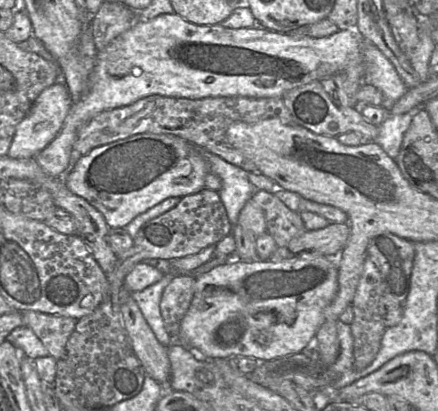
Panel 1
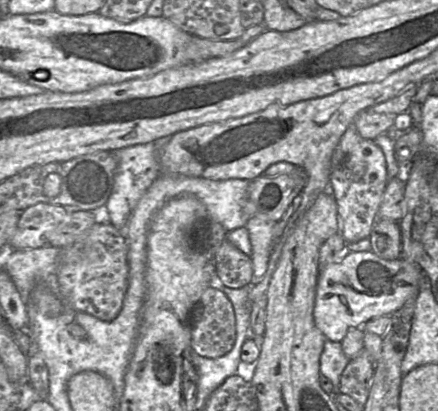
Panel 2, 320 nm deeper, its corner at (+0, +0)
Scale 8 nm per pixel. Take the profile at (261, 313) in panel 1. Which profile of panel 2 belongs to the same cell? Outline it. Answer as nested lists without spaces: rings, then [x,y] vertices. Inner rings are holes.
[[[347,251],[338,262],[331,262],[319,272],[314,322],[327,340],[342,342],[350,328],[361,327],[373,317],[391,316],[414,294],[418,294],[422,269],[402,257],[383,259],[372,251]]]

